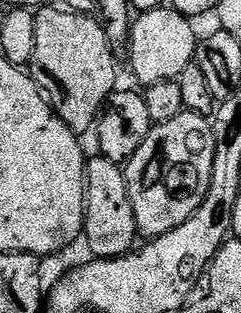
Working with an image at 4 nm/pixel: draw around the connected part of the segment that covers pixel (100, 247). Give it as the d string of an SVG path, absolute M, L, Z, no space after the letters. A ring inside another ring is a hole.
M98 154L92 156L87 160L85 177L83 236L92 257L113 260L117 256L127 255L136 247L139 236L137 218L133 218L133 202L129 198L126 171L109 158Z

